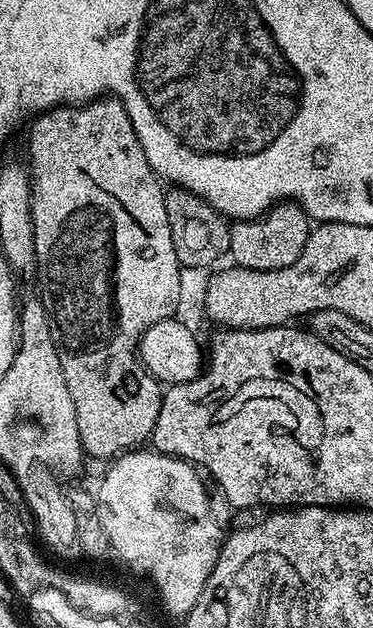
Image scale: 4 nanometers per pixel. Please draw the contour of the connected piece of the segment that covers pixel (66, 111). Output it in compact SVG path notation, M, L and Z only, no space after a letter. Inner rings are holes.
M99 97L91 99L89 103L80 103L77 105L63 105L60 107L51 107L50 110L41 112L33 120L34 123L30 127L30 163L28 162L28 170L32 176L30 185L30 204L32 205L32 225L34 226L34 258L36 260L36 279L42 282L42 292L40 298L46 307L46 312L50 318L50 328L52 329L52 341L56 345L56 353L60 357L60 369L64 369L64 381L68 385L68 393L72 393L72 405L76 405L76 425L80 429L80 441L82 442L83 452L87 456L90 455L94 459L106 459L105 461L113 460L115 457L132 451L143 446L142 443L151 438L156 425L156 417L160 417L160 405L162 404L162 396L164 394L163 384L146 372L146 367L138 357L138 342L142 339L143 333L152 325L156 325L156 321L164 321L171 318L175 314L174 311L178 307L178 298L182 295L182 279L178 276L180 272L180 264L176 257L176 249L172 245L172 229L168 229L168 213L166 212L166 191L163 184L160 182L153 169L148 165L148 159L144 157L144 151L140 145L140 141L136 137L136 131L132 129L132 121L128 117L128 113L124 109L122 102L113 97Z

